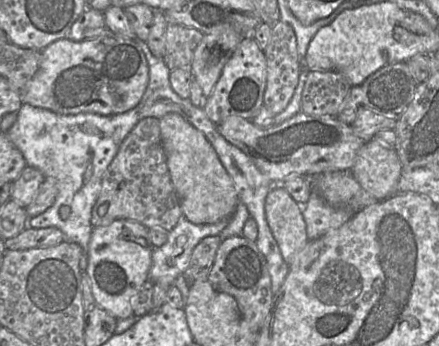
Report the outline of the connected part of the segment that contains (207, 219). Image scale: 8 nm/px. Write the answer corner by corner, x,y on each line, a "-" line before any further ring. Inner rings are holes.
168,113
160,118
159,129
182,216
196,225
230,219
239,201
238,194
231,177
204,134
177,113

